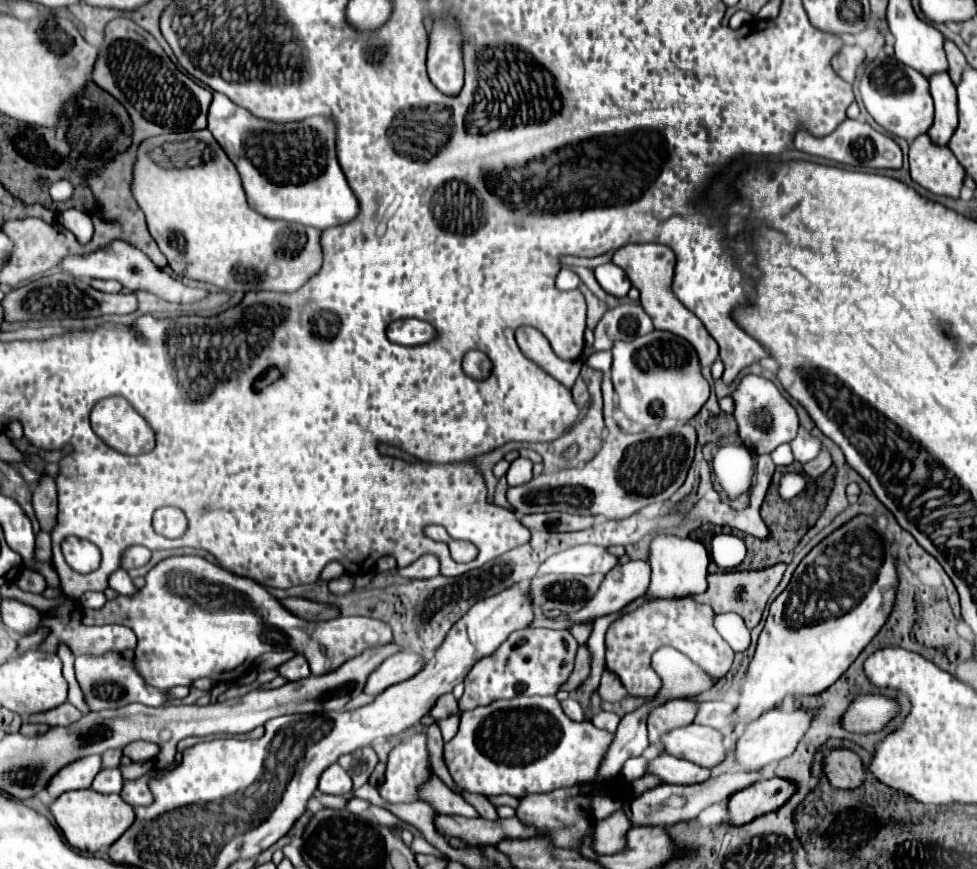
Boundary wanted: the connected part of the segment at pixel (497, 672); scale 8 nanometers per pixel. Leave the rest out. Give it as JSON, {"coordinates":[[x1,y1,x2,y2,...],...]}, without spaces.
{"coordinates":[[521,629,515,631,503,645,477,665,465,677,465,693,459,699,459,709,469,711,479,705,489,705,497,699,515,695,557,695,561,685,569,679,579,643,569,629]]}

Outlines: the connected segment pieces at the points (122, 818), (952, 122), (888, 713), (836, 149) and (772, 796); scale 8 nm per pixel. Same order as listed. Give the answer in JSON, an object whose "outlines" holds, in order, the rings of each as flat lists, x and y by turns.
{"outlines":[[[93,789,67,791,49,805,49,811,55,817,69,845,89,853,95,853,113,845,113,841,117,841,117,837,121,837,125,829,129,829,129,825,133,825,135,821,133,807,125,803,119,795,103,795]],[[935,73,929,77,931,97,935,101,935,121,927,135,937,145,947,145,957,127,957,95,955,85,947,73]],[[865,695,851,703,843,717,843,725,851,731,879,731,893,719,895,713,897,707,891,699,881,695]],[[845,119,837,127,837,131,833,131,827,137,813,137,807,131,797,131,793,145,795,145,795,149,799,149,803,153,831,159,831,161,843,163,843,165,861,167,861,169,899,169,901,167,901,147,889,135,885,135,885,133,873,129,869,123,863,123,857,119]],[[777,777,769,781,753,783,729,797,727,823,745,825,763,813,779,809,793,793,795,793,795,787,789,781,783,781]]]}

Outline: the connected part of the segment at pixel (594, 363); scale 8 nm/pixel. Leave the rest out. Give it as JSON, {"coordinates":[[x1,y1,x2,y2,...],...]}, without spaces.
{"coordinates":[[595,351,591,357,587,357,585,363,593,369,607,373,611,369,611,351]]}

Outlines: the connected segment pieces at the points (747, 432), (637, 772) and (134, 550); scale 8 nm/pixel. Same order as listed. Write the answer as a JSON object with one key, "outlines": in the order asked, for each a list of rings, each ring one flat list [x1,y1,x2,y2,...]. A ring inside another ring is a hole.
{"outlines":[[[747,375,737,385,737,389,733,391,731,397,735,401,733,417,739,425,739,437,743,439,745,447,751,453,755,453,755,455,771,453,775,447,795,439,797,429,799,429,797,413,771,381,767,381,763,377,757,377,757,375]],[[637,757,637,759,629,759,627,763,625,763,625,767,621,769,621,779,625,781,625,783,631,783,631,781,635,781,635,779,639,779,639,777,643,777,643,771,645,771,645,765,647,763,647,759,645,757]],[[129,547,123,555,123,569,133,569,133,567,143,567,151,559,151,551,145,547]]]}

